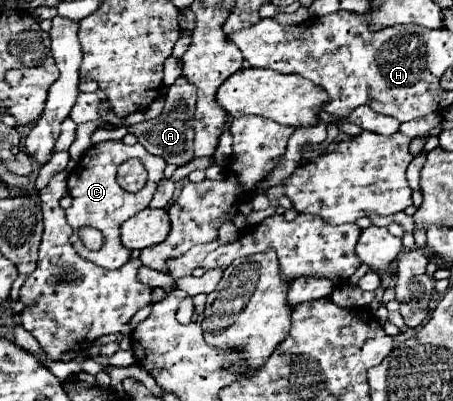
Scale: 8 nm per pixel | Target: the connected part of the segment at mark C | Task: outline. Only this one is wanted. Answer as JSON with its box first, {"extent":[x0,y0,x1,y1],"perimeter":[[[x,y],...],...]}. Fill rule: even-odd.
{"extent":[67,141,167,269],"perimeter":[[[123,141],[97,143],[81,157],[81,161],[77,163],[75,173],[73,173],[77,179],[69,179],[69,195],[73,197],[73,205],[67,209],[67,221],[73,227],[71,241],[73,241],[73,245],[75,245],[79,255],[83,255],[87,261],[93,261],[95,265],[99,265],[103,269],[119,269],[121,265],[125,265],[131,259],[131,251],[121,245],[119,227],[121,227],[123,221],[127,221],[135,213],[139,213],[139,211],[149,207],[149,201],[153,199],[153,193],[157,189],[157,183],[163,179],[165,165],[167,163],[161,157],[149,155],[141,143],[125,145]],[[129,157],[143,157],[143,165],[149,171],[147,185],[141,191],[137,191],[137,193],[127,193],[125,189],[121,189],[117,185],[117,179],[115,179],[117,167],[123,161],[127,161]],[[79,227],[99,229],[103,233],[103,247],[99,251],[91,251],[91,249],[83,247],[81,237],[79,237]]]}

